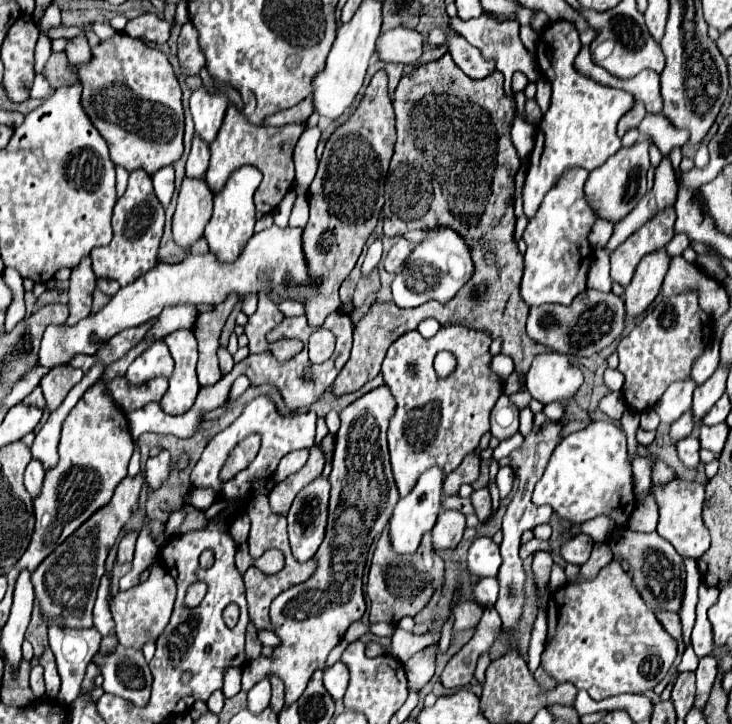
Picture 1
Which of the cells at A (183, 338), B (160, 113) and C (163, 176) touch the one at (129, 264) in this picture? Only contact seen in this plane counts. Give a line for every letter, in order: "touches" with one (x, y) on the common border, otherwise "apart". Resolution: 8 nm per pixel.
A: apart
B: touches (141, 169)
C: touches (155, 193)

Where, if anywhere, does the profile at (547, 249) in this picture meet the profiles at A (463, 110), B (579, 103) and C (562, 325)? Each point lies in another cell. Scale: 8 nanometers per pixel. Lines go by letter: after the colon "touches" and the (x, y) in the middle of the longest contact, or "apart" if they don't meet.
A: touches (520, 284)
B: touches (554, 182)
C: touches (558, 304)

